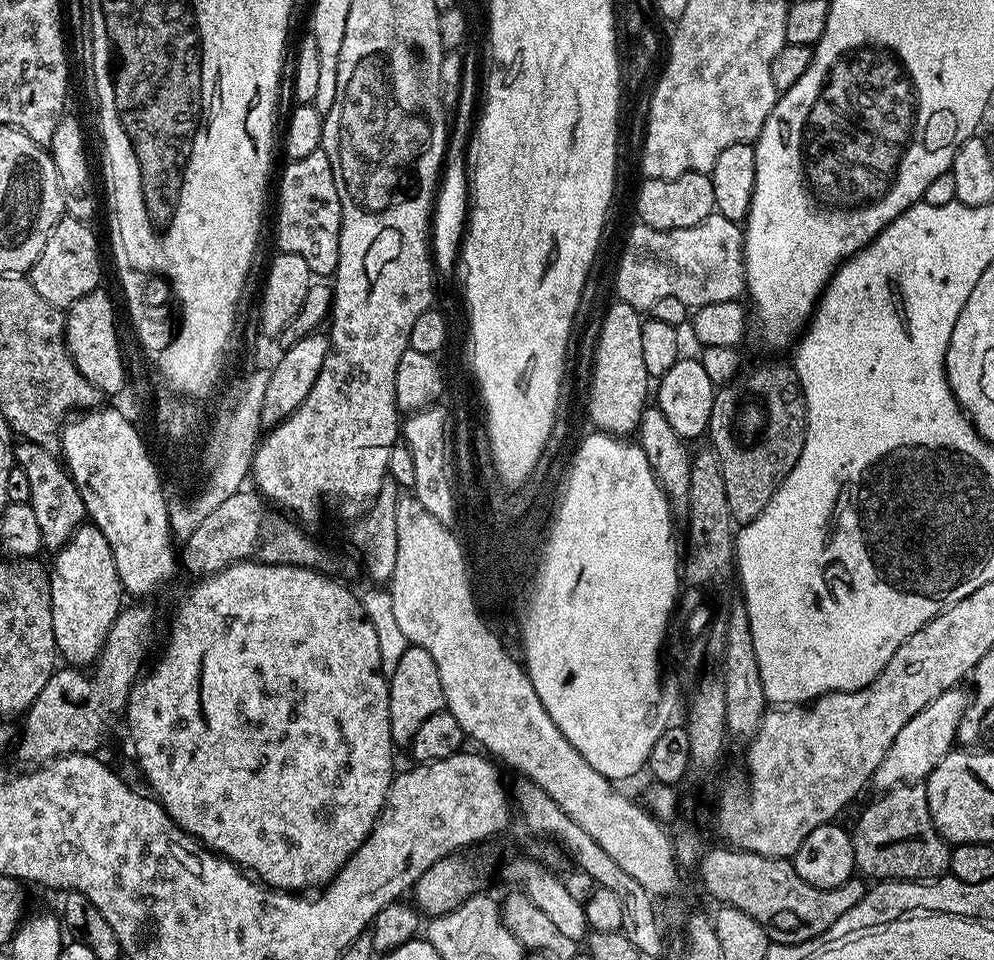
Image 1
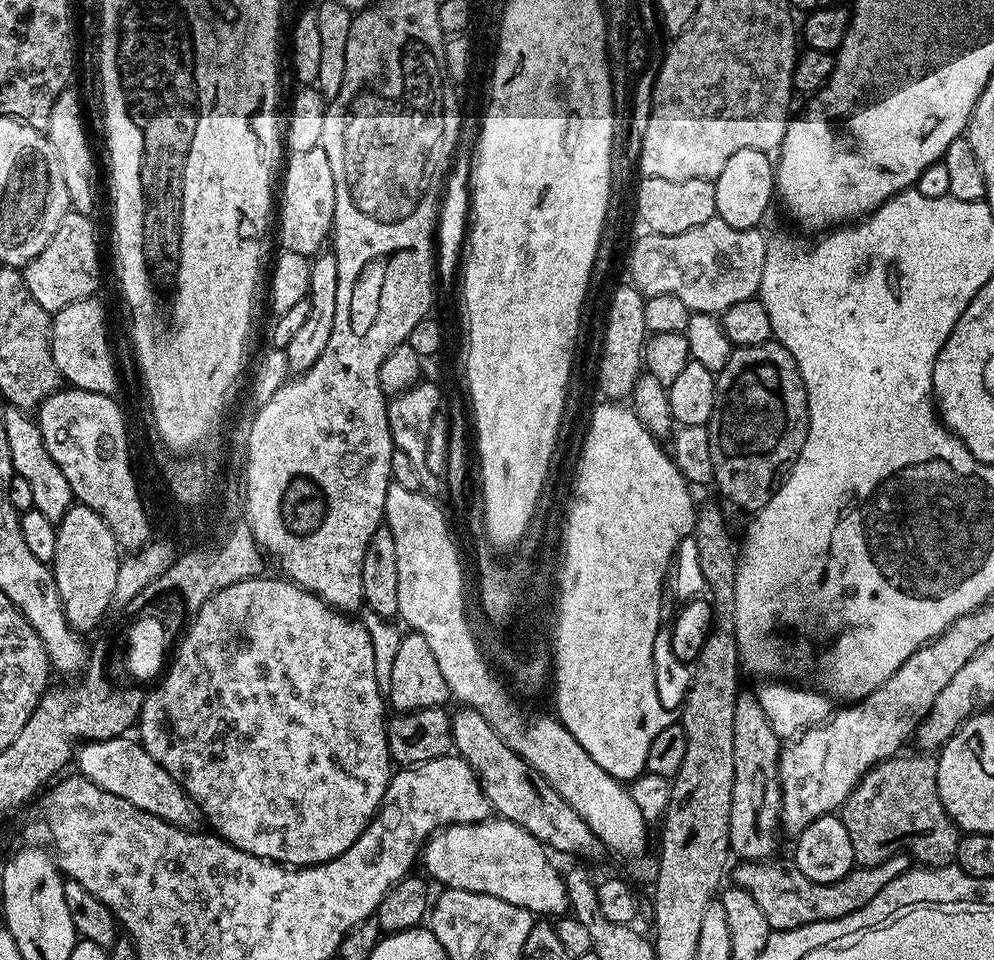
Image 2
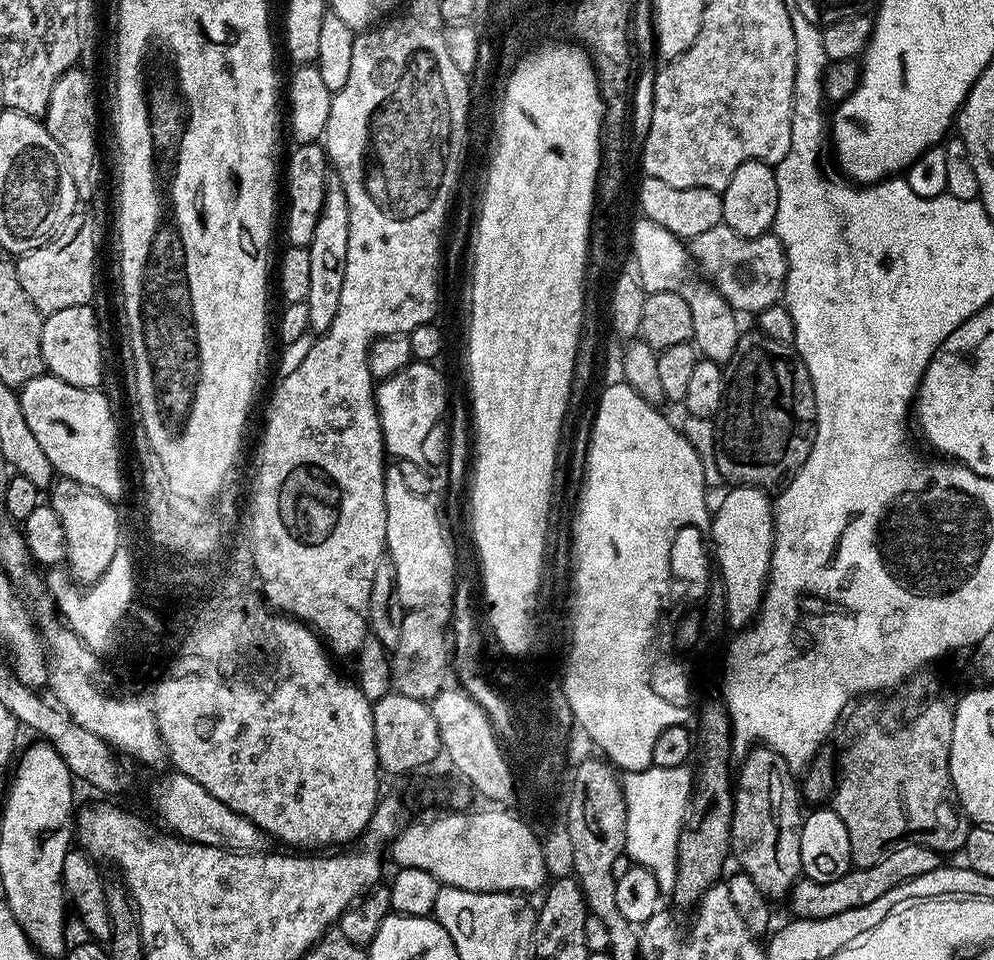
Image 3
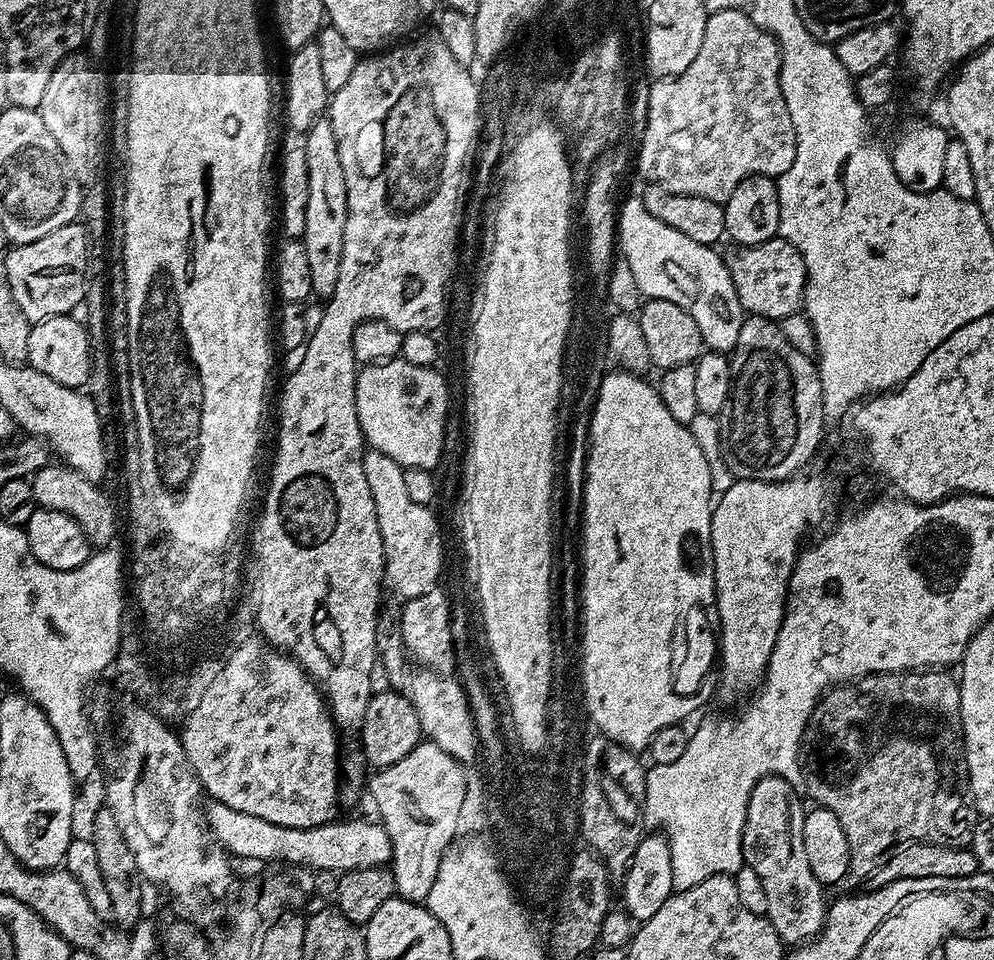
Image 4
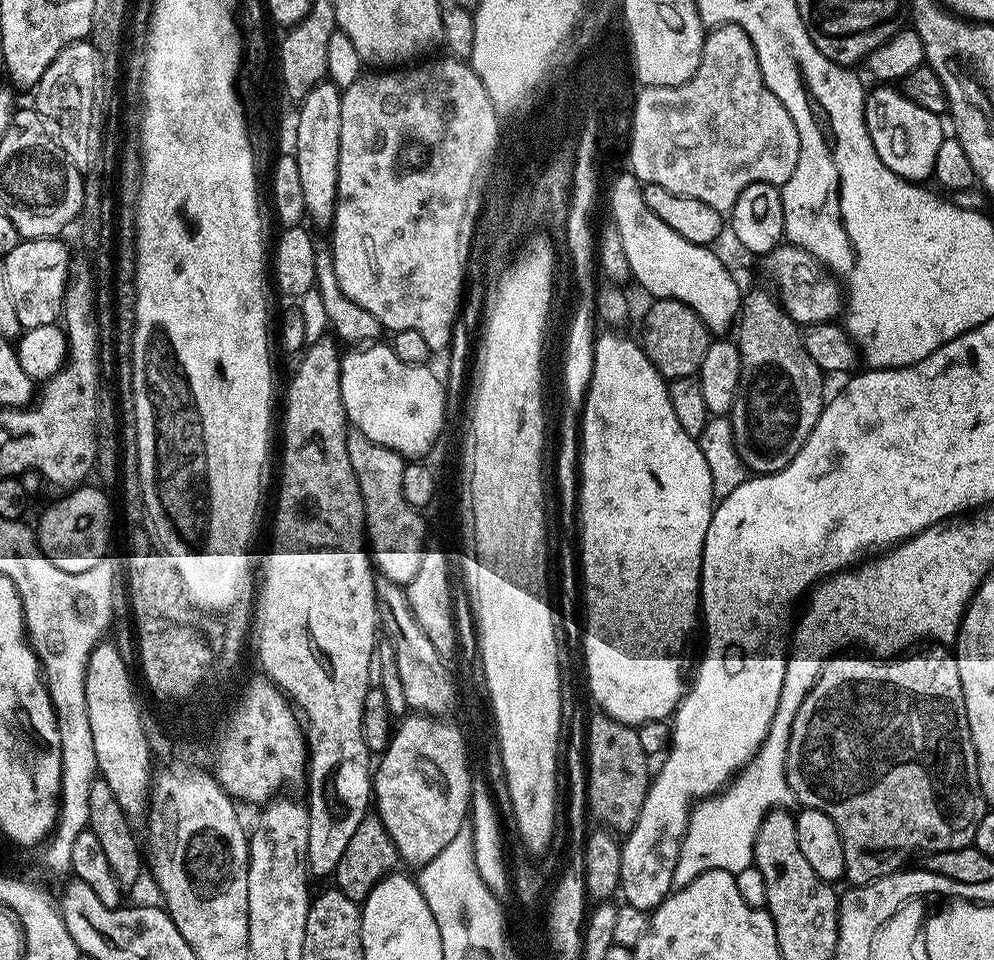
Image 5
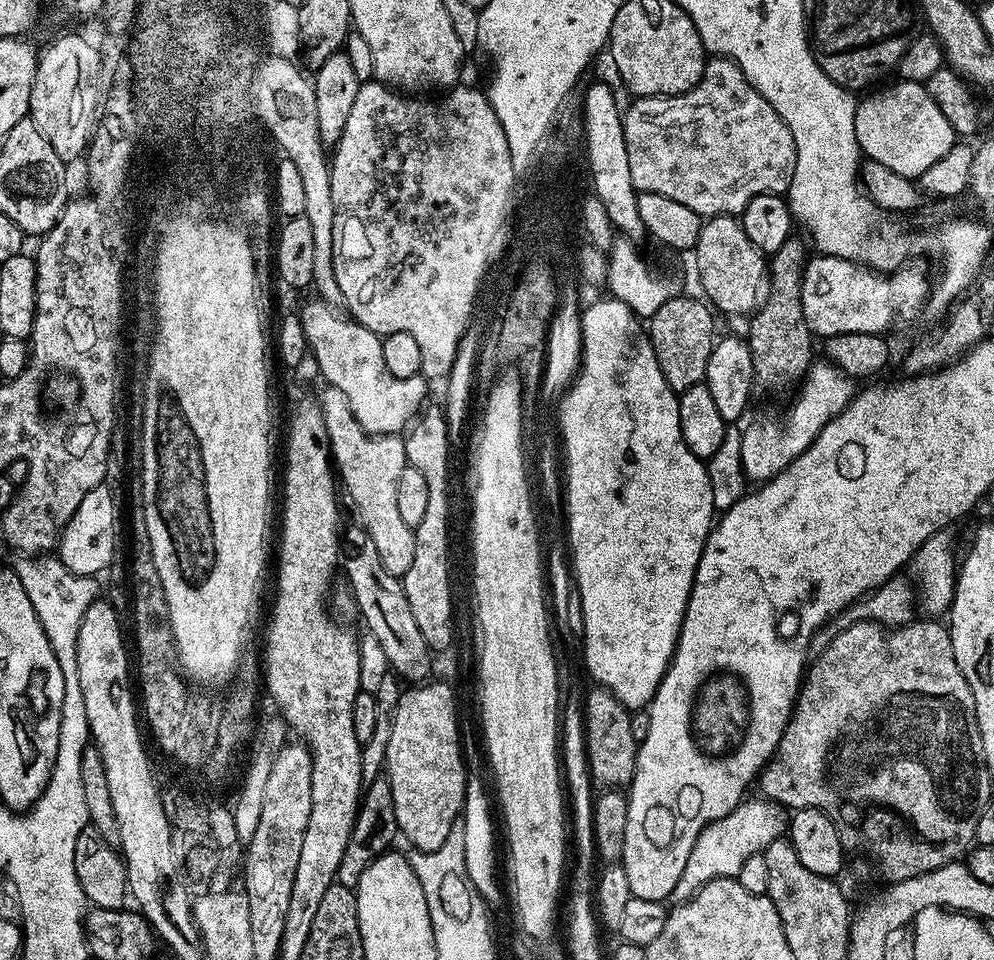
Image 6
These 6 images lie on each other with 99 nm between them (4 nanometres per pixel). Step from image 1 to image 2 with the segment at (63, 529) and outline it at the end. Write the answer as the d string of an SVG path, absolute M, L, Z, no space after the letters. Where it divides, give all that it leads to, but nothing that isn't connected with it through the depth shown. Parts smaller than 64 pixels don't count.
M11 406L3 409L2 423L6 426L6 443L10 445L10 458L12 459L13 473L26 478L26 483L32 488L34 497L34 510L46 515L52 523L59 523L74 503L70 490L70 482L66 482L66 474L58 470L58 462L50 458L50 450L46 450L46 442L42 442L40 425L32 420L23 408Z

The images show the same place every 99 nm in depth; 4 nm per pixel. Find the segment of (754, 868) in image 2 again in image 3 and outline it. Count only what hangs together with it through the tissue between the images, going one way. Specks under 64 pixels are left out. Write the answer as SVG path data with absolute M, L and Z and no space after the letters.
M899 843L874 866L853 866L849 872L842 874L842 878L834 878L834 882L814 882L807 878L797 880L790 893L793 912L791 915L798 920L817 920L834 918L834 914L843 914L846 910L870 908L874 902L878 902L878 898L882 898L882 894L922 874L930 874L941 866L941 853L935 852L930 846Z

